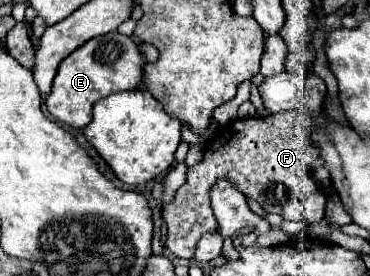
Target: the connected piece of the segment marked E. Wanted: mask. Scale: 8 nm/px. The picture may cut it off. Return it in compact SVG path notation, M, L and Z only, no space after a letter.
M107 33L103 37L93 37L85 45L81 45L77 51L73 51L69 57L63 59L59 65L59 71L53 81L53 89L49 97L45 99L47 111L61 123L85 129L93 119L93 105L119 91L131 91L141 85L143 79L143 67L145 57L139 51L139 45L133 43L131 37L119 35L119 33Z

